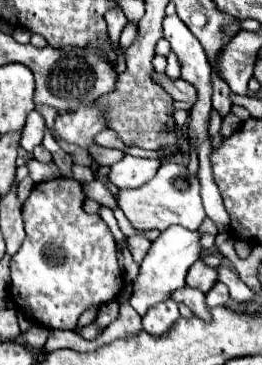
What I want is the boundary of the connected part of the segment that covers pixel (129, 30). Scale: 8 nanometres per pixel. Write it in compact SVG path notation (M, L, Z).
M129 21L121 31L121 45L127 49L135 41L135 35L137 35L137 25Z

